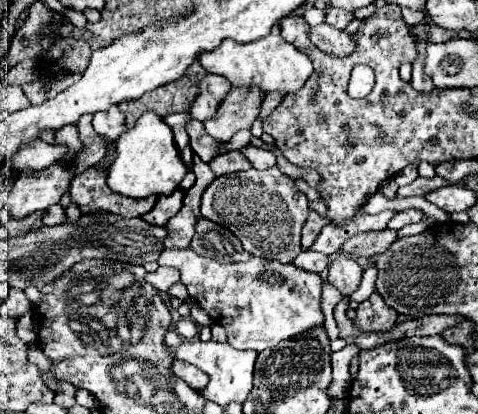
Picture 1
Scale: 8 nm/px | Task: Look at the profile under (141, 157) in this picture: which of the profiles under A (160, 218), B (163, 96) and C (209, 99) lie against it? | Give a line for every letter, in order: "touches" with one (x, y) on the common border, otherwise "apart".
A: touches (169, 194)
B: touches (144, 113)
C: apart

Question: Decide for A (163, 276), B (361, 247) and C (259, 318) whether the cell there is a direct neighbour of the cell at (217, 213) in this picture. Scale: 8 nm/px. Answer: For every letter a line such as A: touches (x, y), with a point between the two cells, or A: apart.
A: apart
B: apart
C: touches (272, 259)

